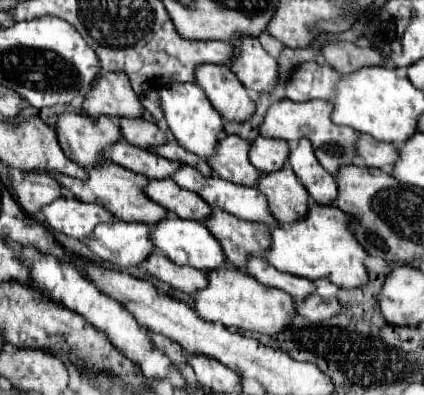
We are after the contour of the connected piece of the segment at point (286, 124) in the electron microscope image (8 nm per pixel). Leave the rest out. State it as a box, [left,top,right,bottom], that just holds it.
[261,99,363,175]

